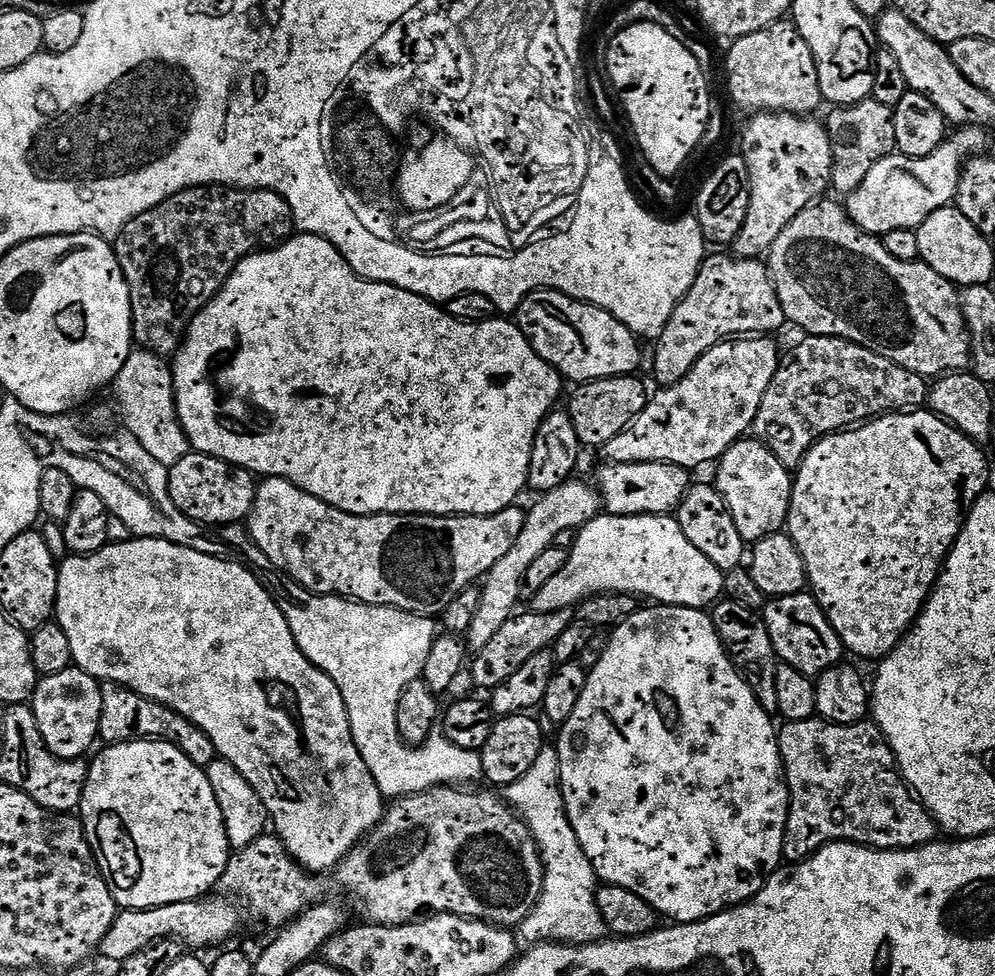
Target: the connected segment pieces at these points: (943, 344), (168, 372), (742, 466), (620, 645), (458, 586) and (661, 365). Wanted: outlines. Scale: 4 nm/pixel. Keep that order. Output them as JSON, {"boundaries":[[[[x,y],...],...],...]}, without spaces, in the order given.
{"boundaries":[[[[872,236],[868,242],[860,244],[860,250],[850,248],[848,244],[840,244],[840,242],[830,242],[824,238],[804,238],[798,240],[794,244],[790,244],[786,248],[786,264],[790,266],[790,270],[794,272],[794,276],[798,278],[800,286],[804,288],[804,292],[824,310],[828,310],[832,316],[836,316],[838,320],[844,322],[844,326],[848,326],[848,340],[855,344],[860,344],[864,348],[870,349],[872,352],[877,352],[882,358],[886,358],[890,362],[894,362],[898,366],[902,366],[906,370],[910,370],[914,374],[925,378],[939,378],[945,374],[958,372],[969,367],[972,358],[972,340],[968,337],[968,323],[964,321],[964,315],[960,309],[958,300],[957,285],[952,284],[946,278],[942,278],[942,274],[938,274],[931,266],[923,262],[898,262],[898,258],[893,258],[892,255],[886,254],[886,246],[883,239],[879,236]]],[[[134,350],[126,358],[126,366],[118,370],[114,381],[116,400],[120,403],[122,424],[129,428],[131,439],[138,441],[154,458],[154,462],[172,468],[190,451],[188,435],[180,424],[180,415],[176,409],[176,387],[172,381],[172,369],[169,361],[153,352]]],[[[741,438],[725,450],[715,468],[714,487],[722,494],[745,542],[773,536],[787,525],[794,476],[765,444],[755,438]]],[[[673,604],[640,606],[636,612],[630,614],[625,620],[613,627],[610,635],[612,637],[609,638],[608,645],[604,648],[604,653],[597,658],[596,665],[590,668],[588,672],[588,681],[582,690],[582,698],[578,698],[578,706],[574,706],[574,714],[570,714],[570,718],[565,724],[559,725],[558,728],[560,741],[555,741],[554,747],[560,756],[560,789],[562,790],[562,798],[564,799],[564,813],[570,818],[570,826],[574,826],[574,834],[578,834],[578,842],[582,846],[586,858],[590,858],[592,869],[596,871],[597,877],[604,884],[622,886],[626,890],[638,894],[638,898],[642,898],[663,919],[664,916],[668,919],[665,921],[678,924],[696,924],[699,920],[717,916],[720,912],[726,912],[730,908],[737,908],[739,904],[745,904],[747,900],[753,900],[764,888],[764,883],[768,880],[769,876],[777,868],[781,867],[782,861],[784,860],[784,831],[786,830],[786,822],[788,821],[790,793],[788,790],[788,781],[784,778],[784,763],[780,757],[778,728],[777,725],[772,725],[773,717],[760,705],[758,698],[753,694],[743,676],[741,676],[733,657],[729,656],[727,650],[724,649],[724,644],[720,640],[720,632],[714,626],[711,615],[705,609],[683,608],[682,606],[674,606]]],[[[274,476],[259,481],[256,501],[252,507],[252,514],[246,521],[246,527],[253,544],[257,544],[263,550],[264,557],[269,560],[273,568],[287,574],[303,588],[307,588],[309,592],[315,592],[317,596],[342,596],[350,600],[358,600],[362,604],[377,604],[383,608],[397,608],[403,612],[416,612],[420,616],[435,617],[437,614],[443,613],[444,609],[450,606],[450,602],[454,602],[454,598],[458,598],[458,594],[462,594],[462,590],[483,581],[488,571],[509,552],[510,546],[514,546],[514,542],[518,542],[518,534],[522,534],[525,515],[523,507],[520,509],[520,506],[513,506],[506,510],[498,510],[498,514],[489,516],[405,516],[403,514],[359,516],[338,510],[334,506],[306,494],[298,486],[291,484],[289,480]]],[[[709,255],[700,265],[694,278],[694,286],[678,302],[670,322],[666,322],[666,330],[662,330],[659,340],[655,341],[656,357],[652,360],[652,368],[656,371],[657,385],[676,384],[691,370],[705,354],[714,346],[723,344],[733,338],[744,338],[749,334],[776,334],[786,321],[782,302],[778,298],[776,288],[772,285],[772,273],[767,263],[760,260],[742,260],[735,255]]]]}

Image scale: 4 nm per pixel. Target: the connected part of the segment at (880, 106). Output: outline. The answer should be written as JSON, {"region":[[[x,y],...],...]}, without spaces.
{"region":[[[866,99],[857,104],[837,107],[826,119],[828,137],[832,143],[832,183],[841,194],[858,190],[870,174],[872,167],[893,155],[896,139],[894,138],[893,109],[874,99]]]}

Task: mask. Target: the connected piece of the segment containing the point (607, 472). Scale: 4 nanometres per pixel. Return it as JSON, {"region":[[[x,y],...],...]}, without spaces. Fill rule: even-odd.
{"region":[[[601,463],[594,487],[602,508],[610,516],[663,516],[675,513],[690,487],[689,469],[677,464]]]}

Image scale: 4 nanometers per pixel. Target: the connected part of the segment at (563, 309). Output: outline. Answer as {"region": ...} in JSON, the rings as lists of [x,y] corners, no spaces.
{"region":[[[532,292],[516,309],[514,323],[530,342],[530,346],[545,362],[551,364],[565,381],[587,382],[605,380],[611,376],[630,376],[637,371],[636,367],[640,364],[641,341],[626,326],[622,326],[618,318],[598,306],[575,300],[561,292]]]}

